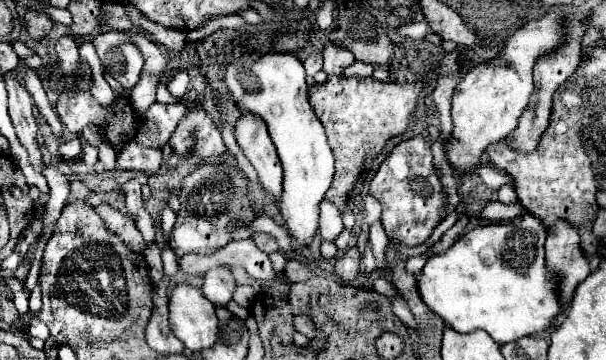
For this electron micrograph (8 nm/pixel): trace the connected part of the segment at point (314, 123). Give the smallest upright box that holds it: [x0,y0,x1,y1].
[224,53,334,247]

